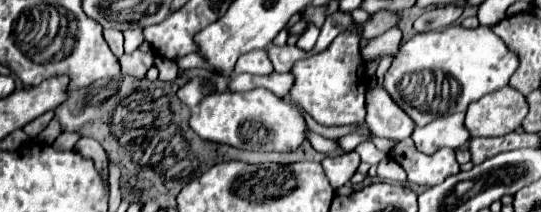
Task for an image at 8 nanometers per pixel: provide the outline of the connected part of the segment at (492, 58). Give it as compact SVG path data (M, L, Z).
M455 24L455 26L447 26L443 30L437 30L437 32L415 34L411 40L401 44L401 50L393 58L391 68L387 70L387 74L383 78L383 88L389 92L389 96L401 106L416 126L422 127L434 119L434 113L419 112L417 108L403 102L403 98L399 94L399 82L403 80L403 76L407 76L407 70L411 70L411 74L424 70L432 72L441 70L445 74L453 76L459 82L461 92L459 92L456 103L449 109L449 114L452 114L466 112L469 102L479 100L481 96L507 86L517 64L519 64L519 58L503 44L503 40L497 34L493 34L491 28L479 26L475 30L467 30L459 24Z

